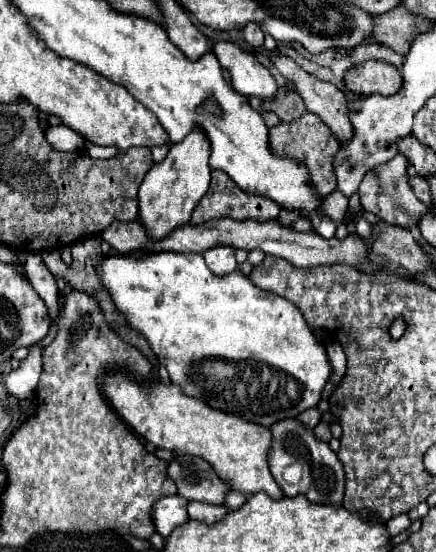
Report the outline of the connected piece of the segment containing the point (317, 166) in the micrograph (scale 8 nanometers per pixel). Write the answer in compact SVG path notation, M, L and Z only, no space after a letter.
M304 112L302 118L294 120L294 122L282 122L282 124L270 128L269 144L274 154L290 156L292 160L296 158L298 162L302 162L306 166L306 170L310 174L310 186L318 194L330 194L336 190L334 156L336 156L340 144L334 138L334 134L328 130L328 126L324 126L324 122L320 122L318 116L314 116L312 112Z

